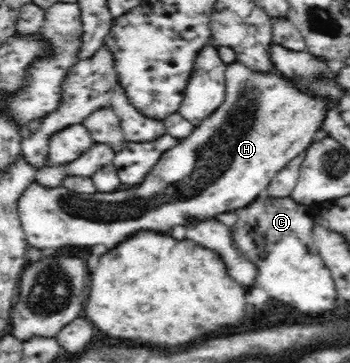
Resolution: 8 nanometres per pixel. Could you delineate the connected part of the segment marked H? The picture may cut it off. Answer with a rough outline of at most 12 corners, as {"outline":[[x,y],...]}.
{"outline":[[225,69],[222,104],[136,188],[31,182],[29,246],[116,244],[246,207],[328,103]]}

